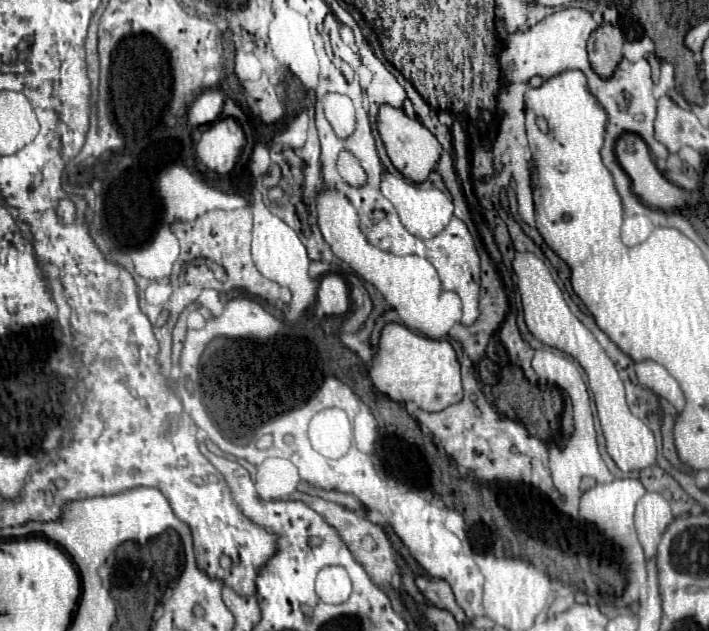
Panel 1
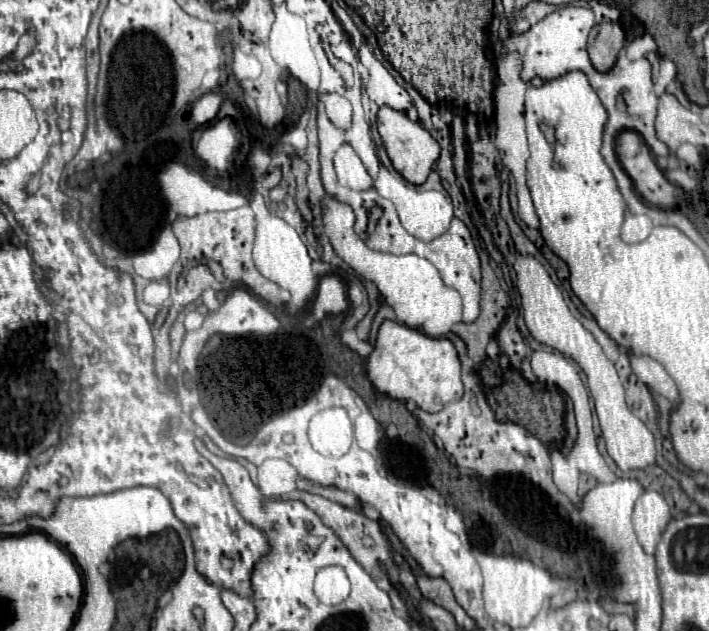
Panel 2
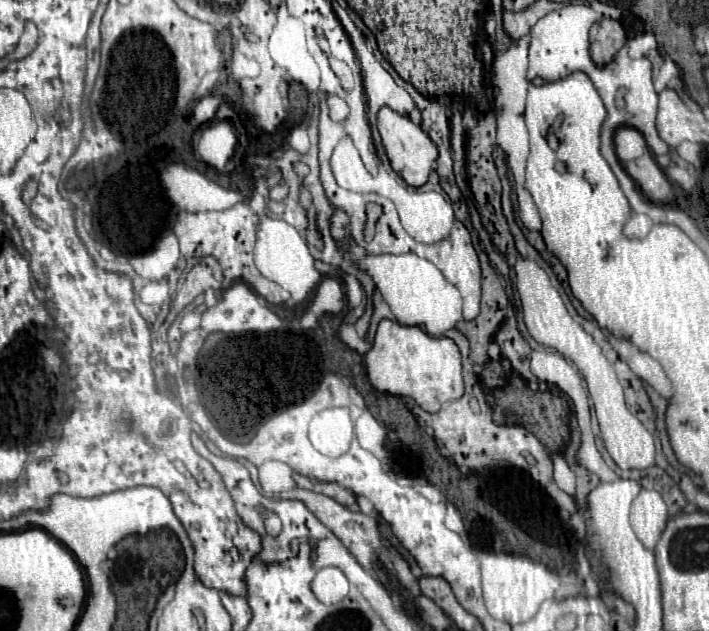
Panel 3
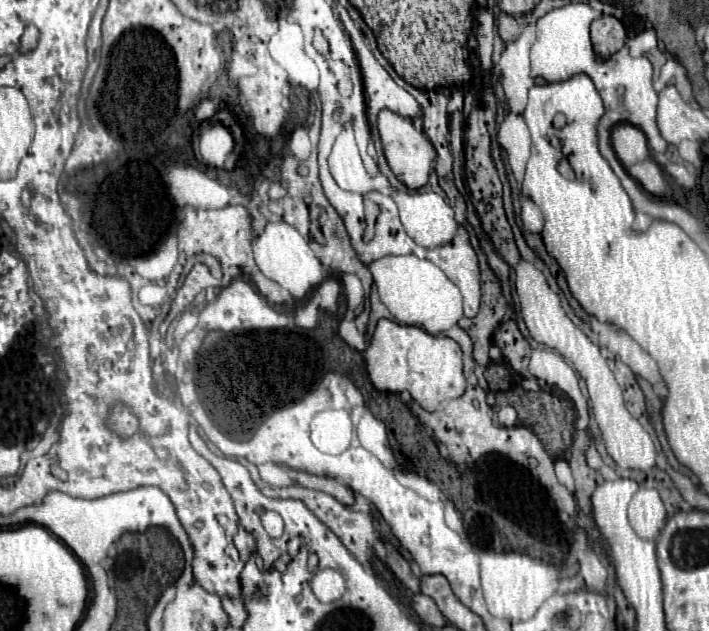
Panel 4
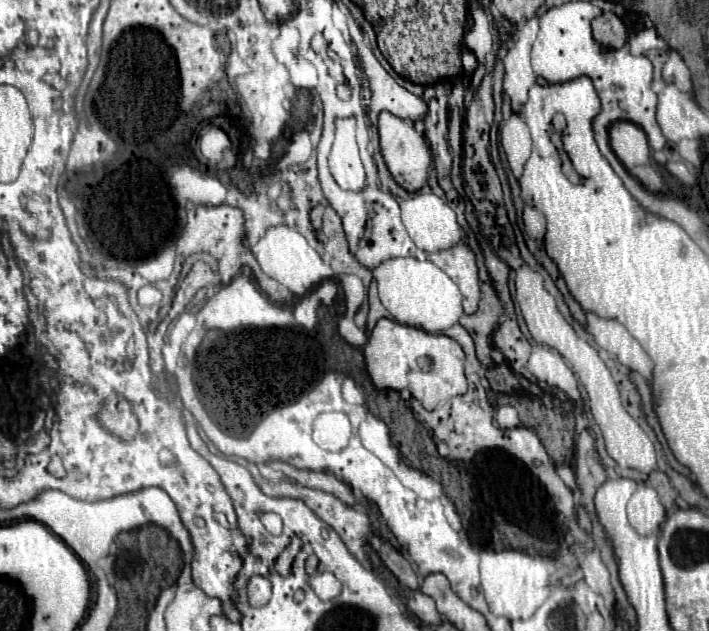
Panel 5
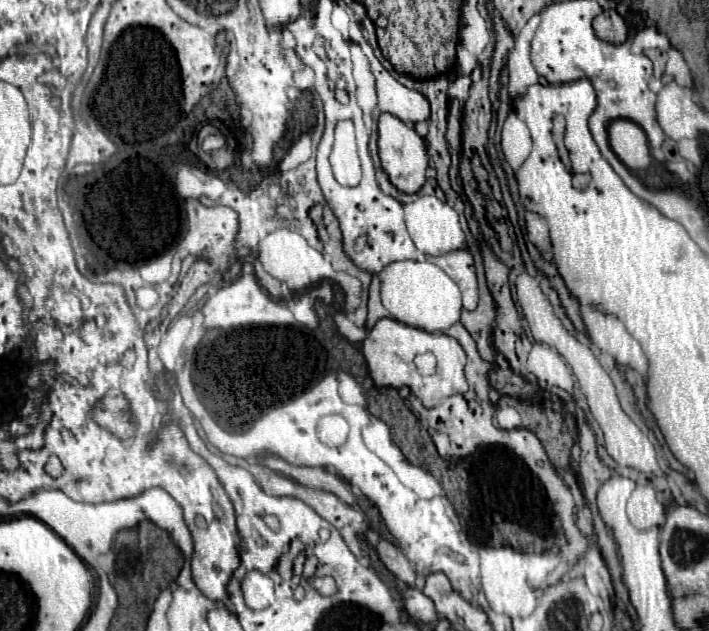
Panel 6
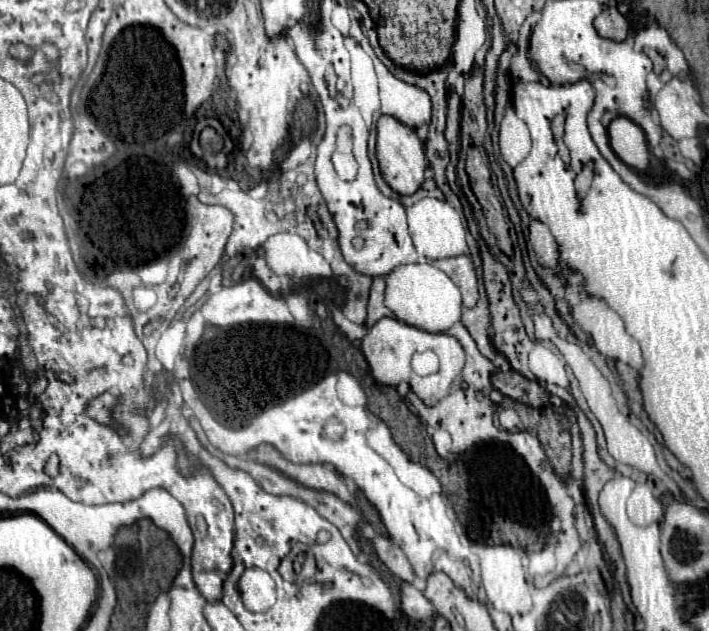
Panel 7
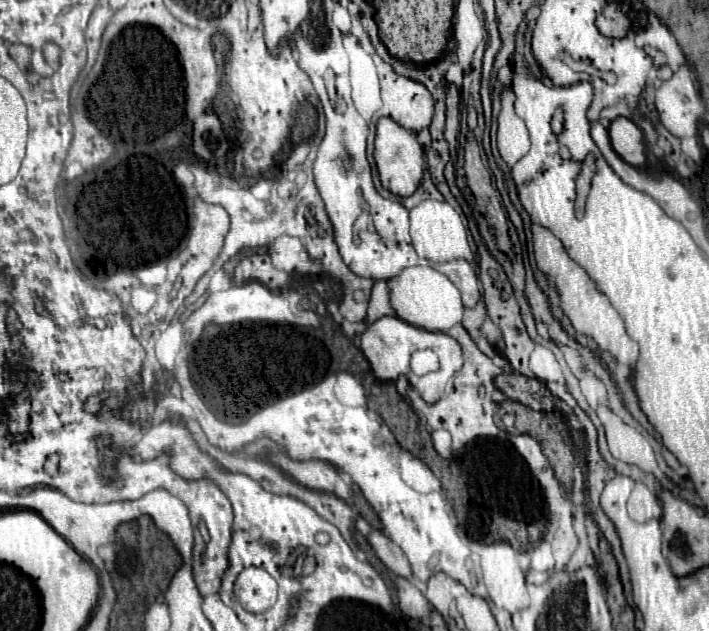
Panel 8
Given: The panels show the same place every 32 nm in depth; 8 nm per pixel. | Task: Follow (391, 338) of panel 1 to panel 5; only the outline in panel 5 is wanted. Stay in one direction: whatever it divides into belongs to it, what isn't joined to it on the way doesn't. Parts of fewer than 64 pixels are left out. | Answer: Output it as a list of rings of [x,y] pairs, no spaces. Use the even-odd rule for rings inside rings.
[[[384,318],[374,326],[362,352],[366,358],[368,374],[376,388],[392,388],[392,390],[408,388],[412,392],[412,396],[416,400],[420,400],[426,410],[436,408],[440,402],[444,402],[452,396],[466,394],[466,390],[468,390],[468,384],[464,378],[466,356],[464,356],[460,344],[444,334],[428,334],[420,328],[398,324],[390,318]],[[420,356],[430,356],[434,360],[432,372],[422,372],[418,368],[416,360]]]

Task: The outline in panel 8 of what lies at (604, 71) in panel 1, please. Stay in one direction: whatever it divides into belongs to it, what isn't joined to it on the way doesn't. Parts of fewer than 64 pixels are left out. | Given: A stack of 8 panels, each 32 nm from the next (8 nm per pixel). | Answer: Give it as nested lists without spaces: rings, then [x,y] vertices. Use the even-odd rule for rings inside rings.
[[[612,2],[612,4],[606,4],[602,14],[596,18],[596,26],[600,28],[600,32],[604,32],[604,36],[620,38],[620,36],[626,36],[628,28],[630,28],[630,20],[620,10],[620,6]]]

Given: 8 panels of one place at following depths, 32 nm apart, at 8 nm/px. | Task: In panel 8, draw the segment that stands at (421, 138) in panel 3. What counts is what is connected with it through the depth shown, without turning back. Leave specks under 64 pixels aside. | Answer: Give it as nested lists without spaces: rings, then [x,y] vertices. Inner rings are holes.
[[[380,118],[378,120],[378,130],[376,130],[376,140],[374,140],[374,160],[378,168],[378,176],[382,182],[382,188],[390,190],[396,196],[412,196],[414,190],[418,188],[422,174],[424,174],[424,148],[420,146],[418,138],[414,132],[408,132],[406,128],[400,128],[394,120]]]

